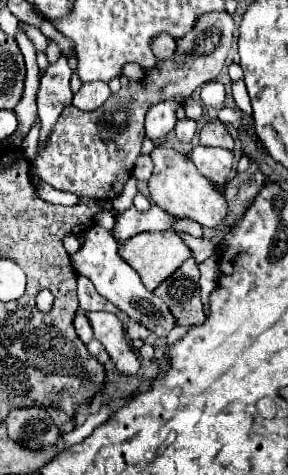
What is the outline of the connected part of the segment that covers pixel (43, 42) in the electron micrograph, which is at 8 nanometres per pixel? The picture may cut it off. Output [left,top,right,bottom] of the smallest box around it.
[18,22,48,52]

